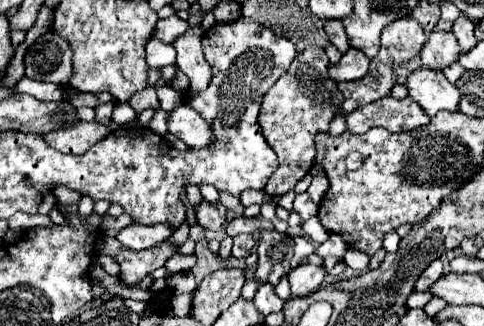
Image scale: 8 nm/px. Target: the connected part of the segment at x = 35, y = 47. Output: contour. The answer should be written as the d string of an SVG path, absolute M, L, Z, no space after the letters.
M47 31L49 35L41 35L33 45L29 45L25 53L25 75L35 81L55 83L55 85L67 85L73 73L71 67L71 47L55 35L53 31Z

